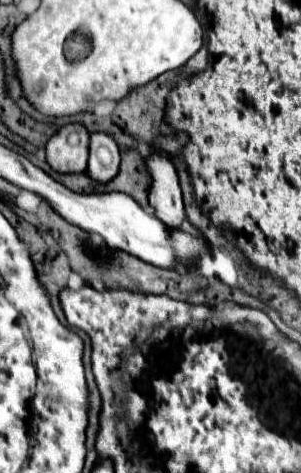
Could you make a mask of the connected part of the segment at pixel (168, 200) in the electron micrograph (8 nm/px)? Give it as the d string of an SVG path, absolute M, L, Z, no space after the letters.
M153 152L147 158L147 166L151 168L151 178L153 178L149 204L155 208L155 216L161 222L165 222L165 226L179 228L187 216L183 208L177 172L171 158L163 152Z

